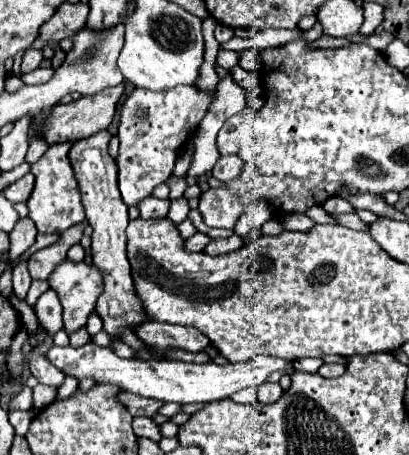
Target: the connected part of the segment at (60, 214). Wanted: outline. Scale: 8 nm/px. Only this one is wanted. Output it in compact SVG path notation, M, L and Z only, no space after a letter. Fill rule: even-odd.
M71 141L49 145L43 157L31 165L31 173L35 175L35 187L31 197L27 199L27 207L29 207L29 219L35 223L39 233L63 233L71 225L85 221L81 193L77 189L77 181L73 177L73 169L67 159L71 145L73 145Z

